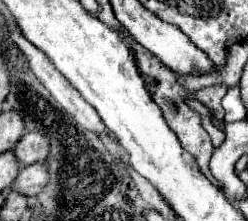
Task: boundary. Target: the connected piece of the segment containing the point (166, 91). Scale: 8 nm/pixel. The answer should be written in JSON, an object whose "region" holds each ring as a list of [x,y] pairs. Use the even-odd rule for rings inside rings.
{"region":[[[124,36],[124,40],[128,42],[128,46],[134,50],[134,54],[136,54],[136,60],[138,60],[138,70],[140,70],[140,74],[144,76],[144,82],[146,82],[146,88],[148,88],[148,92],[150,92],[150,96],[152,96],[152,100],[160,106],[160,110],[162,110],[162,116],[164,116],[164,120],[166,120],[166,124],[172,128],[172,132],[178,136],[178,140],[180,140],[180,144],[182,144],[182,148],[186,150],[186,152],[190,152],[190,154],[194,154],[194,158],[196,158],[196,162],[198,162],[198,166],[200,166],[200,170],[204,172],[204,175],[215,185],[218,185],[218,182],[212,174],[210,174],[210,168],[208,168],[208,162],[210,162],[210,156],[212,156],[212,152],[214,152],[214,146],[212,146],[212,142],[210,142],[210,136],[208,136],[208,132],[204,130],[204,126],[202,126],[202,120],[200,120],[200,114],[196,112],[196,110],[192,110],[190,106],[188,106],[188,102],[186,100],[190,100],[192,98],[192,94],[180,84],[180,80],[178,80],[178,74],[174,72],[174,70],[170,70],[168,66],[164,66],[150,50],[146,50],[146,48],[142,48],[140,44],[136,44],[130,36]],[[150,78],[154,78],[156,80],[156,86],[150,86]]]}

